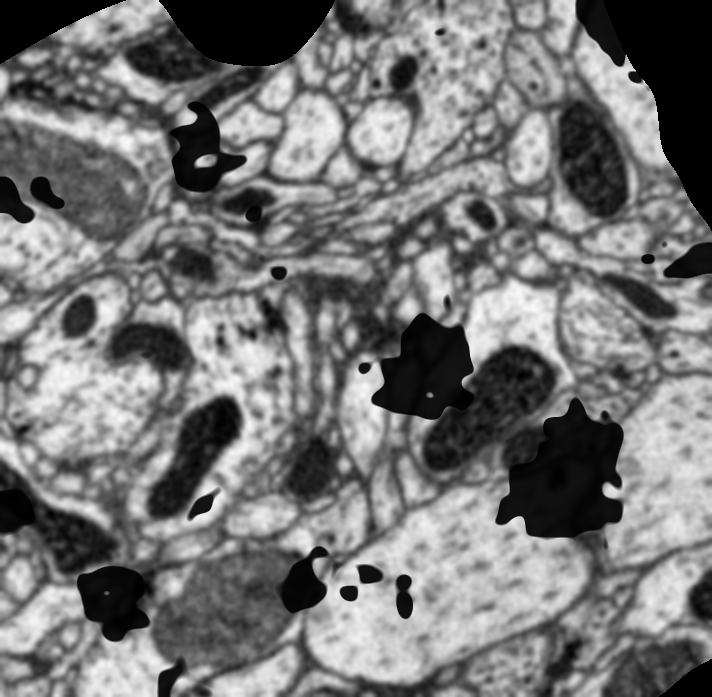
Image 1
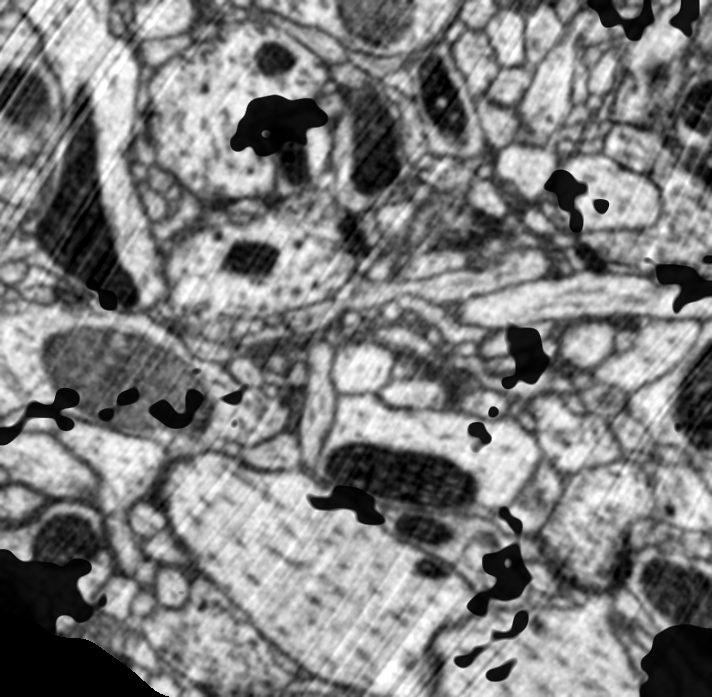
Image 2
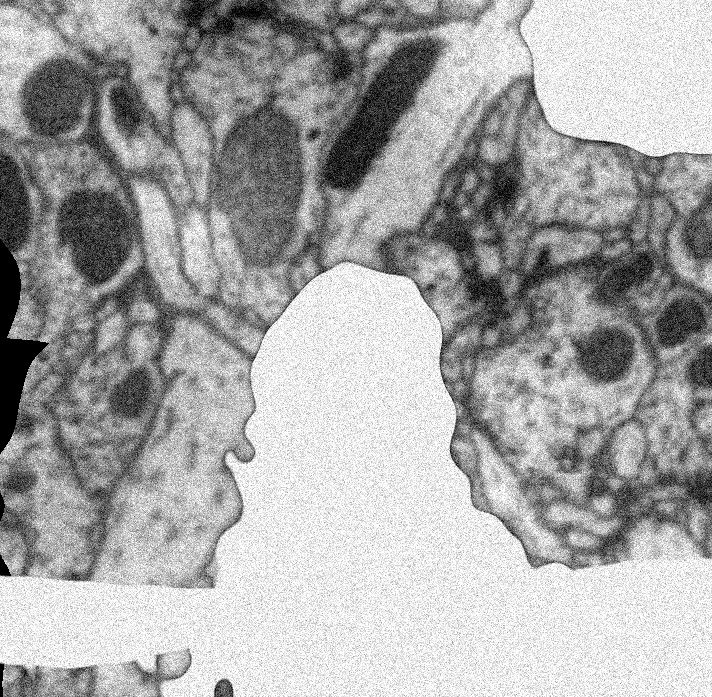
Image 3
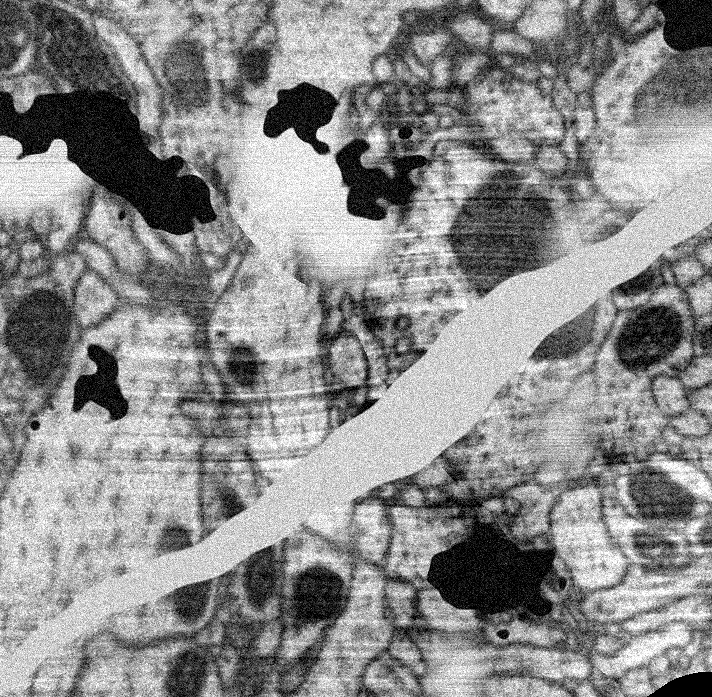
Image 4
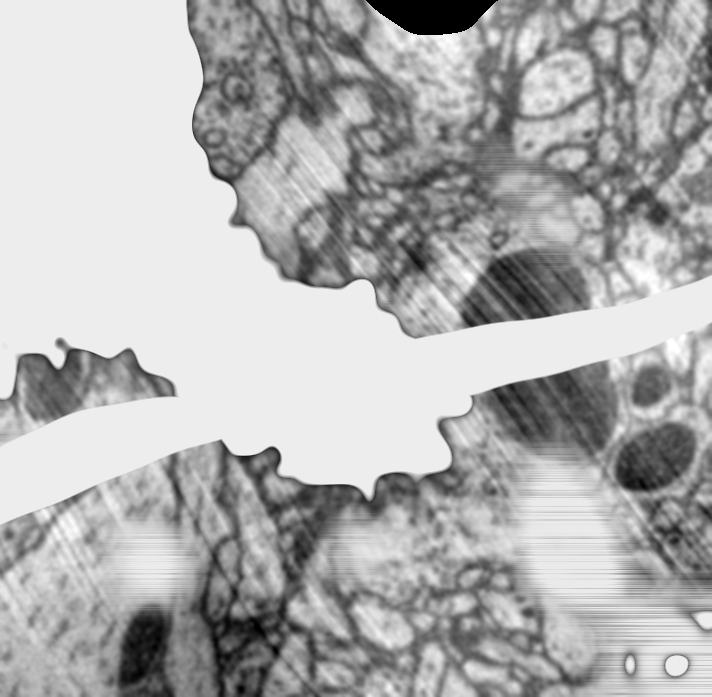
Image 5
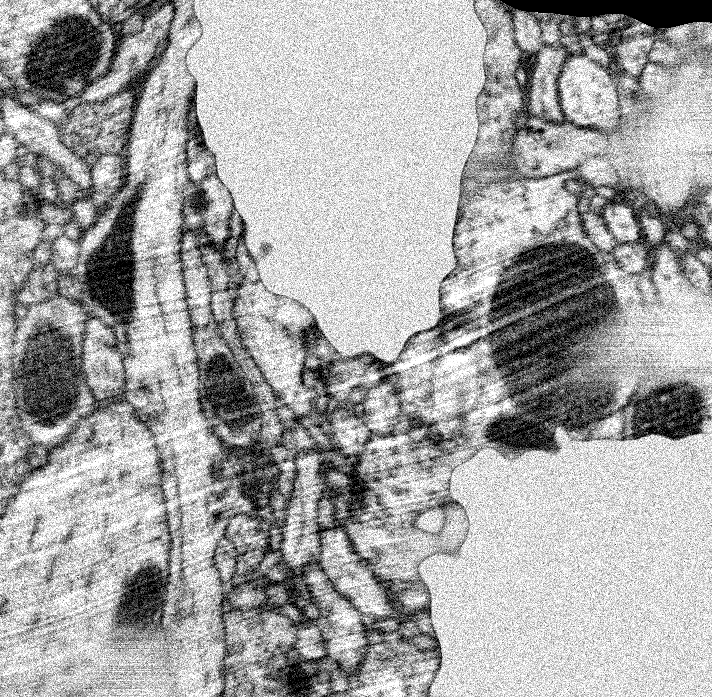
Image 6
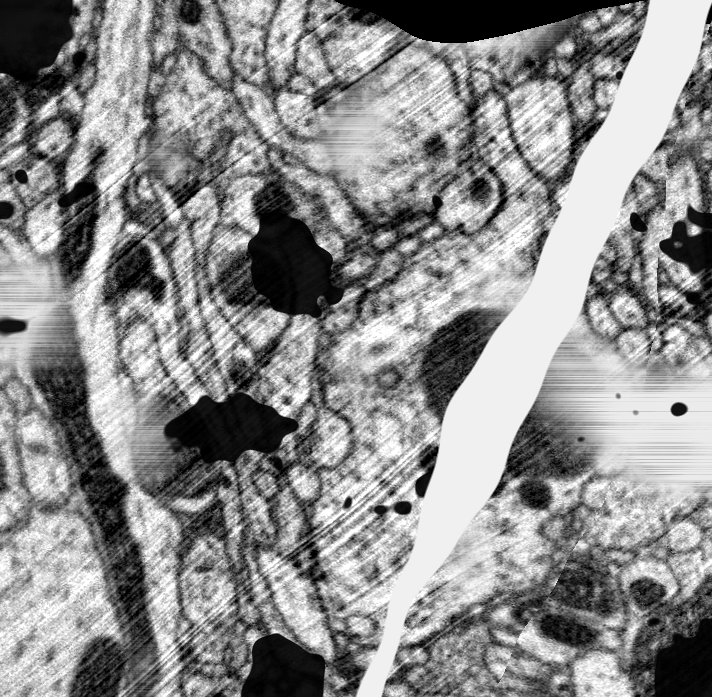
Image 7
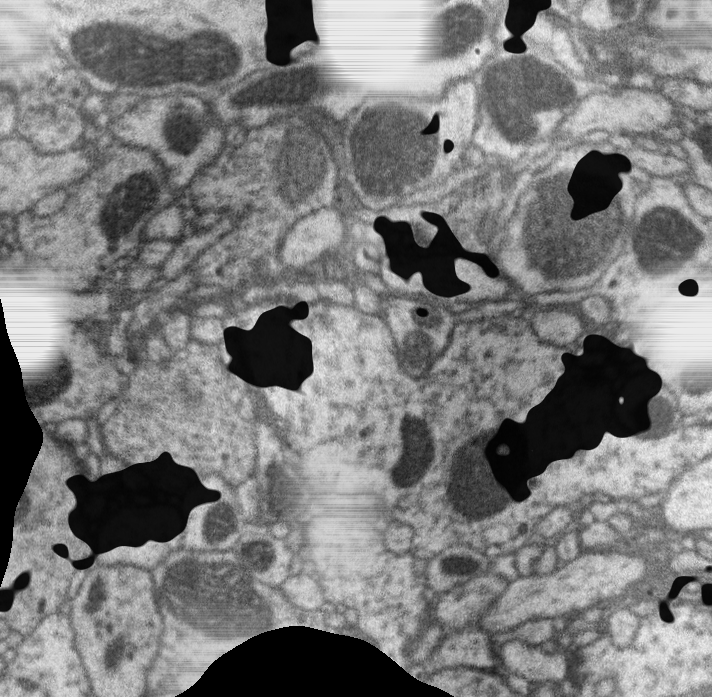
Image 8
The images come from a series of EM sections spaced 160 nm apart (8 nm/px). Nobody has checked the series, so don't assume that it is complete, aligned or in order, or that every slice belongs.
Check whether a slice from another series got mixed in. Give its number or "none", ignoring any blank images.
none

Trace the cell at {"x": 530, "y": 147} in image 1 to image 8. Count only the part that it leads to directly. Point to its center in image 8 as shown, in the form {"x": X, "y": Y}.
{"x": 318, "y": 233}

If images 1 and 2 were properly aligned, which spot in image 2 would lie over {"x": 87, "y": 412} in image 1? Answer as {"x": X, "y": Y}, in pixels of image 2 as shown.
{"x": 195, "y": 147}

